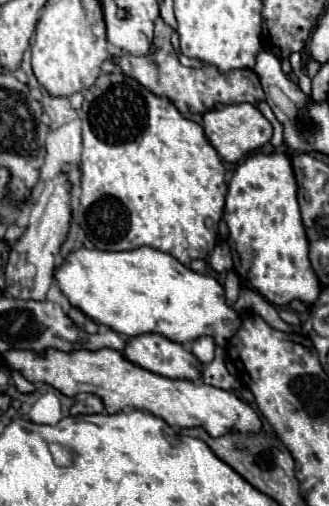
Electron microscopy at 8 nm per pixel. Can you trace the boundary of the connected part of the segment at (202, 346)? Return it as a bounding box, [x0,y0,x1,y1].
[191,336,215,364]

